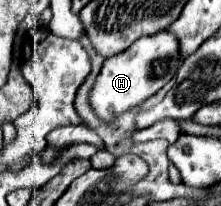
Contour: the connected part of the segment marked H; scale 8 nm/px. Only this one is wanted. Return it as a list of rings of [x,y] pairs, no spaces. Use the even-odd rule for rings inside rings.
[[[162,30],[148,38],[138,38],[128,50],[124,50],[124,54],[116,54],[104,60],[102,70],[88,96],[94,114],[110,122],[116,116],[128,112],[130,108],[140,106],[176,74],[178,62],[180,62],[178,40],[172,32]]]

